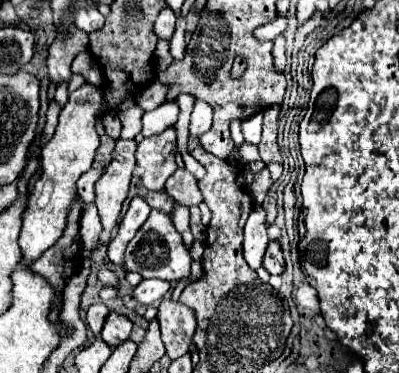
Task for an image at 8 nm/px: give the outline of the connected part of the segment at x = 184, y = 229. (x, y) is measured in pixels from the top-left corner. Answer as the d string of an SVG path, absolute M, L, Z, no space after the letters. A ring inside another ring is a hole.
M177 204L175 216L173 216L173 224L175 224L177 232L179 232L181 238L183 238L183 244L189 248L189 246L193 244L193 234L191 234L191 230L189 230L189 208Z

